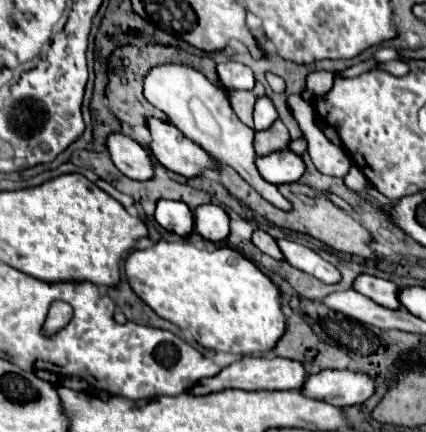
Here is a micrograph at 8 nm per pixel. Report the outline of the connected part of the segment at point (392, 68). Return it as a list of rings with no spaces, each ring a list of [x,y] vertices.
[[[393,60],[387,63],[379,63],[378,68],[390,72],[390,74],[400,77],[404,76],[409,72],[407,64],[400,62],[400,60]]]

